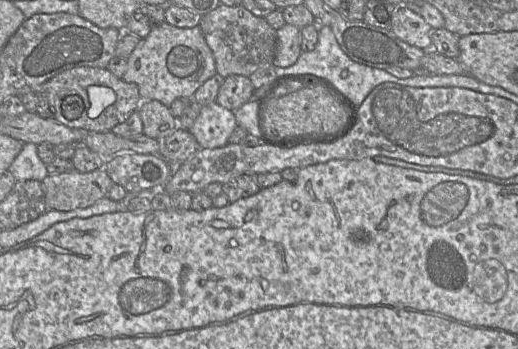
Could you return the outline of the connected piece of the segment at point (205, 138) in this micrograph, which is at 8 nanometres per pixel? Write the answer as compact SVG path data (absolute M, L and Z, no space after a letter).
M213 102L201 107L189 132L195 136L201 149L213 149L227 145L236 127L234 111Z

